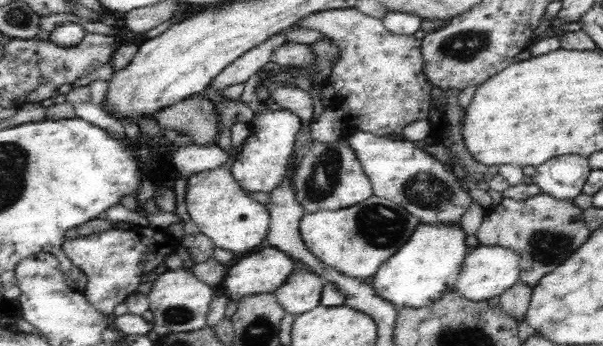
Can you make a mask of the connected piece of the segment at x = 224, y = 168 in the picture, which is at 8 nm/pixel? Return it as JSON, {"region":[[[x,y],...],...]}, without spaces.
{"region":[[[228,159],[218,168],[190,175],[184,202],[191,220],[199,228],[198,232],[211,238],[216,247],[244,256],[265,245],[271,217],[267,208],[250,198],[234,179],[230,162]]]}

